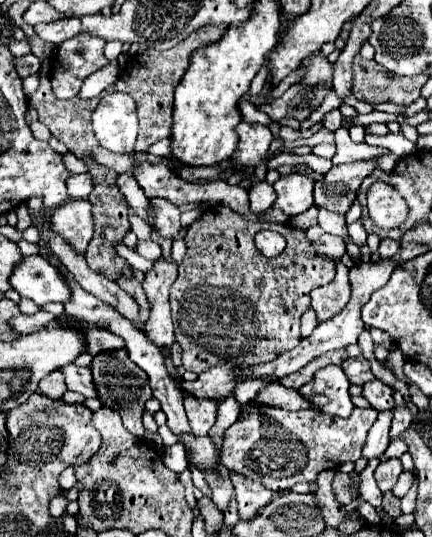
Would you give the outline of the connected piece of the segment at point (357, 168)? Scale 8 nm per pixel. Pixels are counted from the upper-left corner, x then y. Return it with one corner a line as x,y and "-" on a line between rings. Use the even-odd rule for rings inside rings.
376,160
352,162
330,168
330,172
324,174
324,180
316,182
314,186
316,206
324,206
328,210
346,214
352,200
356,200
354,192
360,188
362,180
370,176
376,168
380,168

